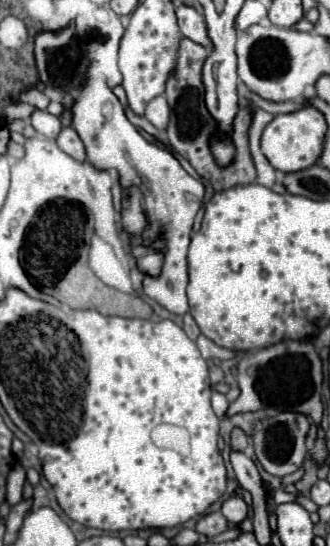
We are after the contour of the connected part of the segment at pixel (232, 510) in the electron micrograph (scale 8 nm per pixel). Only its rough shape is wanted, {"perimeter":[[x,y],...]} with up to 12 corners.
{"perimeter":[[239,496],[221,504],[221,514],[231,524],[247,518],[247,504]]}

